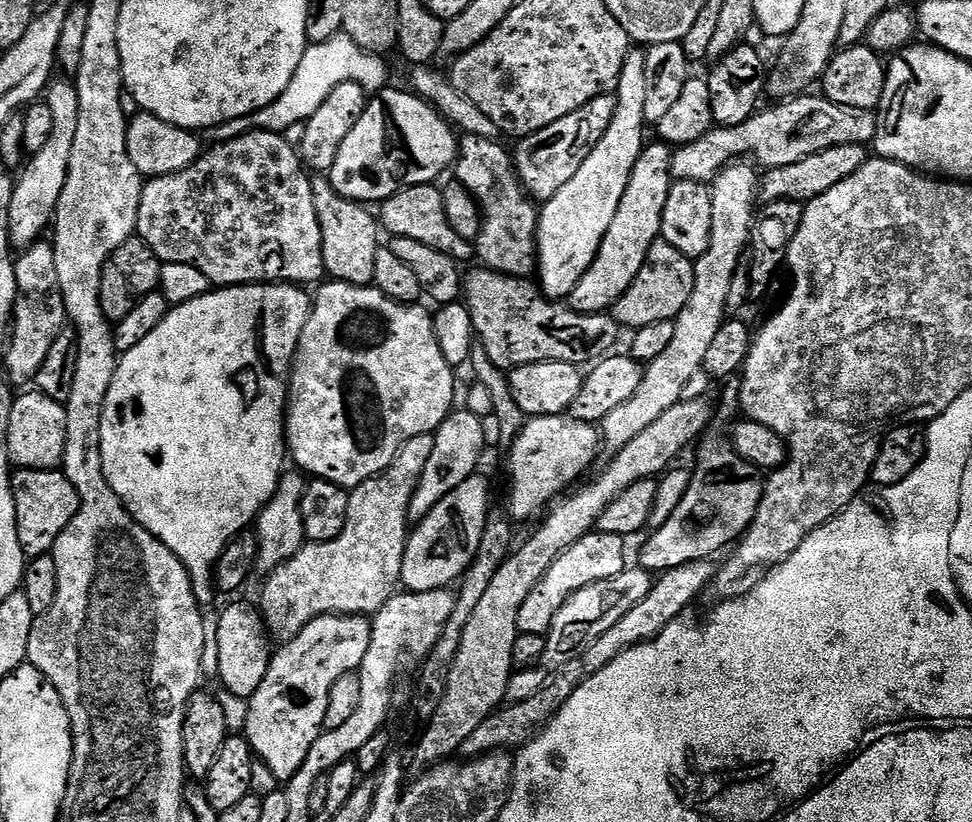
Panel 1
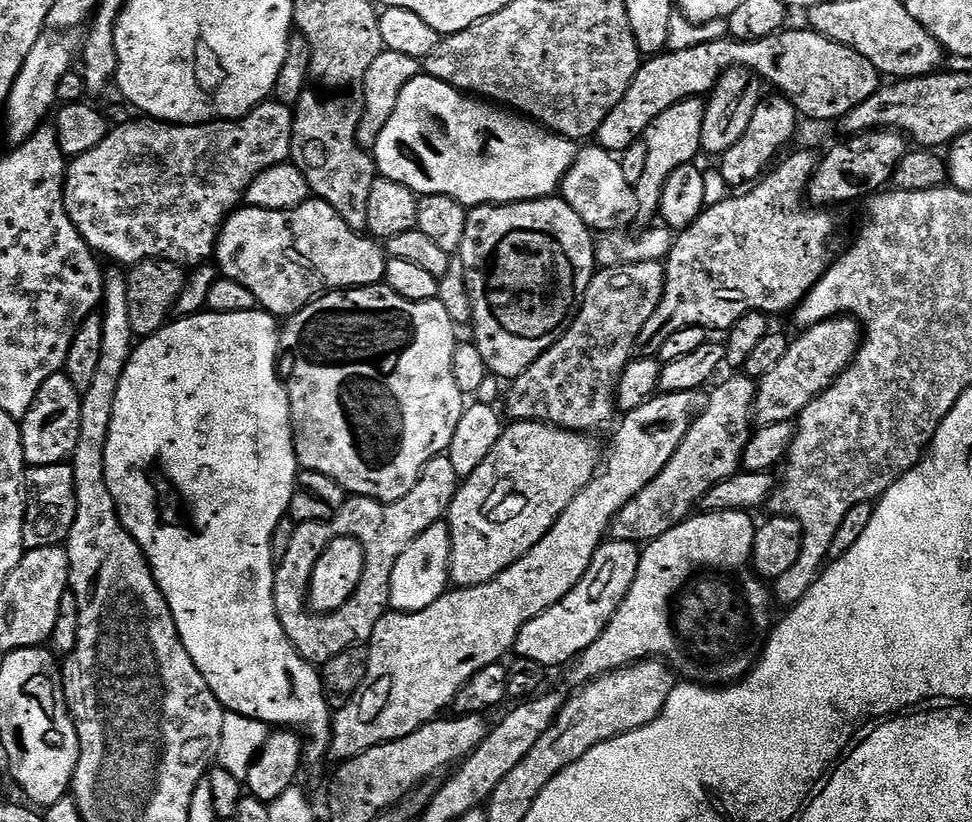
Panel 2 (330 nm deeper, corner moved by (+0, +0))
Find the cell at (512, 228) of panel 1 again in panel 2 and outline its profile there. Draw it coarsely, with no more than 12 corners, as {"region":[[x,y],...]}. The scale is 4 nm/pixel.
{"region":[[555,195],[469,211],[474,342],[511,382],[598,271]]}

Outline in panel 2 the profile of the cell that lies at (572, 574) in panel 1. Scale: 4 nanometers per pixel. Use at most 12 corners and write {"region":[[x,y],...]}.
{"region":[[609,539],[566,598],[523,624],[515,655],[545,670],[599,638],[641,549]]}

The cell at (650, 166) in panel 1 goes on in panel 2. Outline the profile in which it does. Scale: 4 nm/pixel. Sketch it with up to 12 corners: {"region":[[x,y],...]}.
{"region":[[705,101],[678,102],[644,133],[639,215],[655,217],[666,178],[701,155]]}

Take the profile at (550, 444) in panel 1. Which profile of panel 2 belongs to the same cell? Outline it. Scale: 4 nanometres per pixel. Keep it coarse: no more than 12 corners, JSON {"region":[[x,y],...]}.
{"region":[[501,431],[448,507],[448,574],[525,556],[602,463],[591,435]]}

